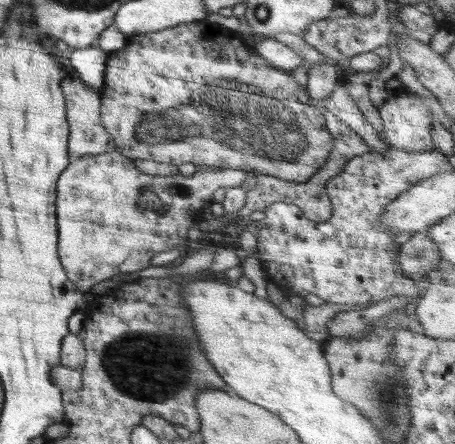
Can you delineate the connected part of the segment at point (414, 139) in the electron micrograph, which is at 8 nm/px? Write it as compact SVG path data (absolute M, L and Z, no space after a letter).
M416 93L387 100L379 111L385 141L392 148L408 152L433 149L431 127L436 117Z

